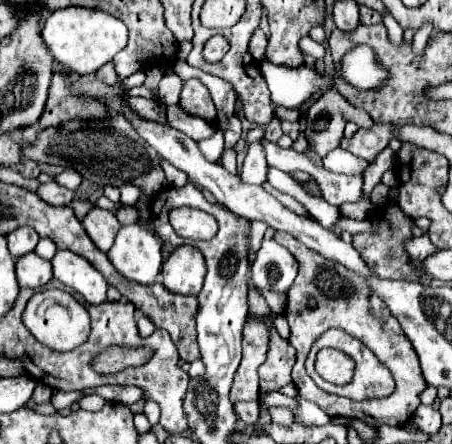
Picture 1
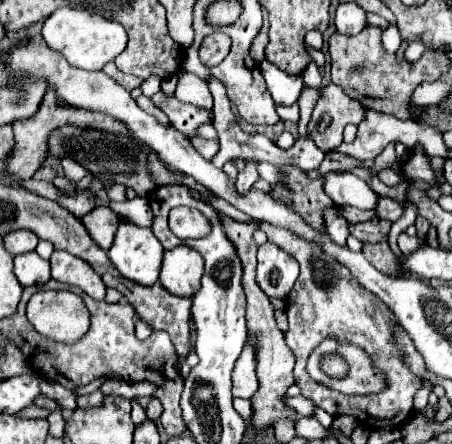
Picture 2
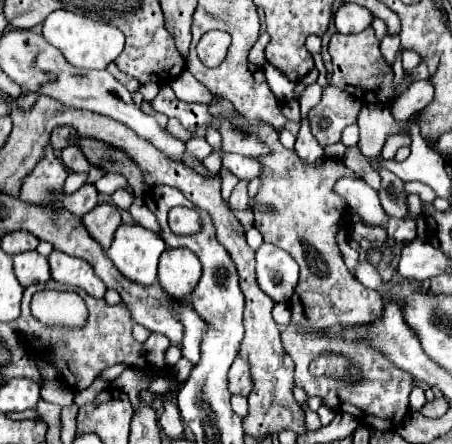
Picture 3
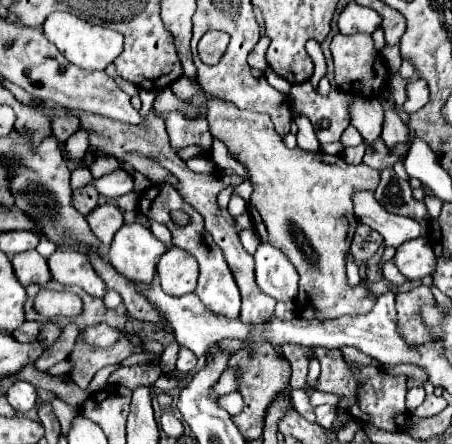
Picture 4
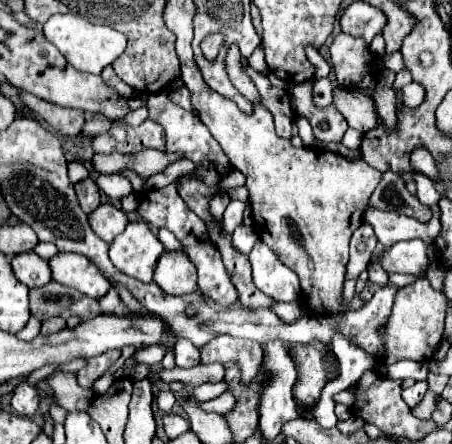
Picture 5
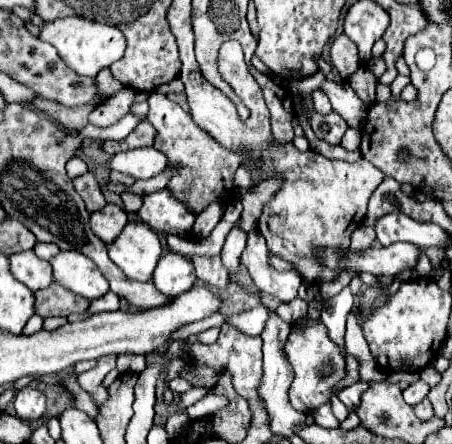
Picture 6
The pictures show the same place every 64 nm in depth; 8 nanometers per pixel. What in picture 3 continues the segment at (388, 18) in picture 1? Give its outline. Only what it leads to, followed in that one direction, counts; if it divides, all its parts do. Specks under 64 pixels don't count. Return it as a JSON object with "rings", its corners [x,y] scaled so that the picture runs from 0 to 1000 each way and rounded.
{"rings":[[[850,81],[850,90],[841,95],[841,117],[858,144],[872,144],[876,122],[885,117],[885,86],[881,81]]]}

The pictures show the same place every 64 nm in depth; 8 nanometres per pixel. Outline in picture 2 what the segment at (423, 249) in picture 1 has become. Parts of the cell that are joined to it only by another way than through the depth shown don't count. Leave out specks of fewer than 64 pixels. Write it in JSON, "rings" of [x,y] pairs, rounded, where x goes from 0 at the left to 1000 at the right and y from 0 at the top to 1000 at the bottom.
{"rings":[[[885,527],[878,541],[881,559],[885,559],[894,577],[903,577],[907,568],[916,568],[916,563],[920,563],[920,559],[925,559],[934,545],[938,545],[938,541],[929,541],[925,532],[907,536],[907,532],[894,532],[894,527]]]}

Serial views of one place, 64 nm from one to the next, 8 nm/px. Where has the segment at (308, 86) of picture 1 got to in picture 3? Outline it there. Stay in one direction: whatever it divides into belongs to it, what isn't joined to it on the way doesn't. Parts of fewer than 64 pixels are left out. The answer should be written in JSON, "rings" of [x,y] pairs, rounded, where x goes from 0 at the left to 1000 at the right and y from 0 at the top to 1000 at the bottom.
{"rings":[[[584,144],[584,171],[588,171],[588,180],[593,180],[593,189],[597,189],[597,198],[602,198],[602,207],[611,212],[611,216],[619,216],[619,225],[642,225],[646,221],[646,207],[650,207],[650,185],[642,185],[619,158],[611,158],[611,153],[602,153],[602,144]]]}

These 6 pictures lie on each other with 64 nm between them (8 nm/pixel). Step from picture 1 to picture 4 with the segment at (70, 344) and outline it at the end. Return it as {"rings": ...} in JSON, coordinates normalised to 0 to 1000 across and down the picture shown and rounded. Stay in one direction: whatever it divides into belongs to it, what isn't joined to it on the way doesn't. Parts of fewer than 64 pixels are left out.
{"rings":[[[88,653],[75,680],[80,698],[102,712],[102,716],[119,716],[119,712],[168,712],[181,694],[181,676],[177,667],[159,662],[159,658],[115,658],[115,653]]]}

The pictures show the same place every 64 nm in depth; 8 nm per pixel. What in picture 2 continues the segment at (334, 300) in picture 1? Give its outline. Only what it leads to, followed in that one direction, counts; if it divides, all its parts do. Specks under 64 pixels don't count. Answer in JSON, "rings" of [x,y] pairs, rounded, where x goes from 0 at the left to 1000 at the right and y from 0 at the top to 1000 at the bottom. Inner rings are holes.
{"rings":[[[571,500],[571,505],[575,505],[575,518],[588,523],[597,545],[637,563],[664,595],[664,622],[642,658],[646,685],[633,689],[642,739],[628,752],[628,761],[637,784],[655,802],[650,851],[668,878],[668,892],[686,896],[704,919],[721,923],[735,937],[774,932],[774,937],[788,937],[792,950],[805,950],[810,959],[819,959],[832,946],[850,946],[854,959],[883,964],[912,928],[912,892],[934,869],[934,856],[920,842],[912,842],[885,811],[889,797],[867,770],[872,712],[867,703],[858,712],[863,694],[845,685],[836,667],[827,667],[805,644],[796,644],[796,635],[770,613],[770,604],[761,604],[748,586],[712,568],[708,550],[664,536],[637,514],[619,514],[593,500]],[[858,721],[863,721],[863,739],[858,739]],[[730,757],[739,757],[748,770],[774,770],[801,784],[819,802],[827,829],[836,829],[850,842],[854,874],[841,878],[836,887],[814,887],[814,892],[761,892],[757,883],[690,856],[677,838],[681,802],[712,766]]]}

